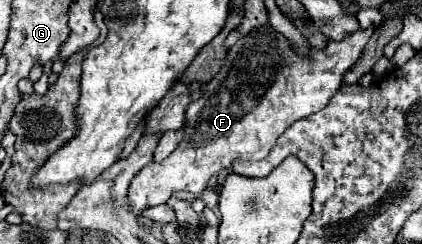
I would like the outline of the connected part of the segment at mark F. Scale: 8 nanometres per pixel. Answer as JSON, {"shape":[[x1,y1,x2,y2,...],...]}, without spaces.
{"shape":[[270,24,242,36,226,56,224,68,206,84,206,90,198,100,194,100,186,110,186,126,184,136,176,150,164,160,164,162,150,162,144,166,132,180,128,188,128,204,130,212,134,216,142,216,146,208,166,204,168,198,176,192,190,192,200,194,208,188,208,180,218,174,222,168,226,168,228,158,240,158,240,160,262,160,268,156,270,148,274,146,276,138,296,120,306,118,318,110,322,110,330,98,336,94,336,90,342,84,344,72,360,58,366,42,372,36,372,28,354,32,348,36,348,40,342,42,328,42,324,50,310,52,310,58,302,58,292,50,292,44,278,32,272,30]]}

